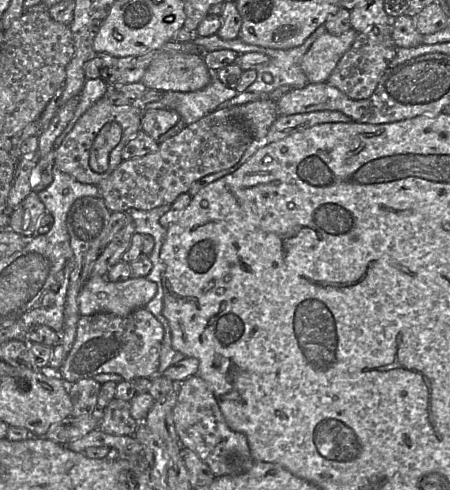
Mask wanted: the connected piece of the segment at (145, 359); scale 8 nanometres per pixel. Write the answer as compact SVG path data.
M145 307L125 316L111 313L81 315L75 341L57 375L67 383L93 378L97 374L118 374L124 380L152 378L158 374L164 330L158 319Z

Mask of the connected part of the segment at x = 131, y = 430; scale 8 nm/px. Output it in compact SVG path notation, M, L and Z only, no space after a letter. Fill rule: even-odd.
M114 398L102 411L99 431L111 435L134 436L138 422L131 416L130 401Z

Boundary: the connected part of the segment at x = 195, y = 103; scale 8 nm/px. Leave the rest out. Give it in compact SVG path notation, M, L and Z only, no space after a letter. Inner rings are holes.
M209 70L209 74L210 82L203 89L194 92L164 92L160 100L148 103L144 108L174 110L186 125L197 122L238 94L235 88L227 87L220 81L217 71Z

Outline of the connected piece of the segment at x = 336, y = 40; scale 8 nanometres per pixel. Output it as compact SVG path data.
M351 28L340 35L328 32L321 35L300 61L300 67L308 82L326 82L342 55L353 44L357 34Z

